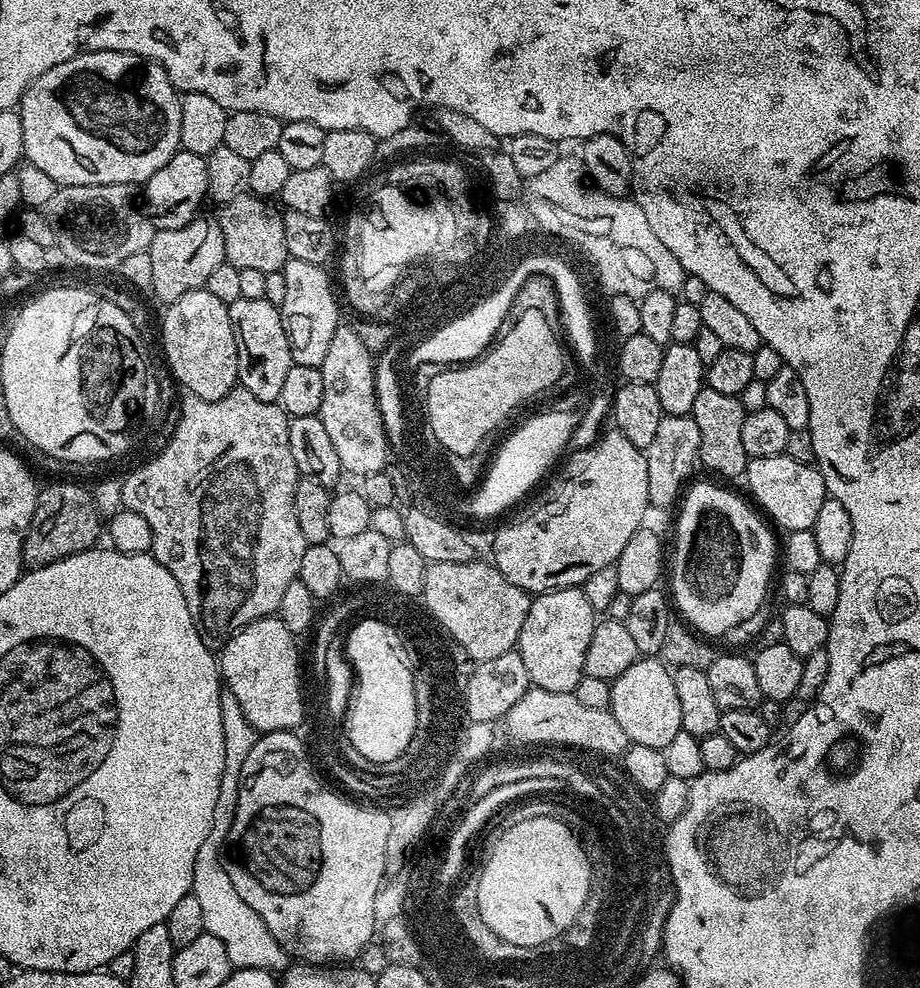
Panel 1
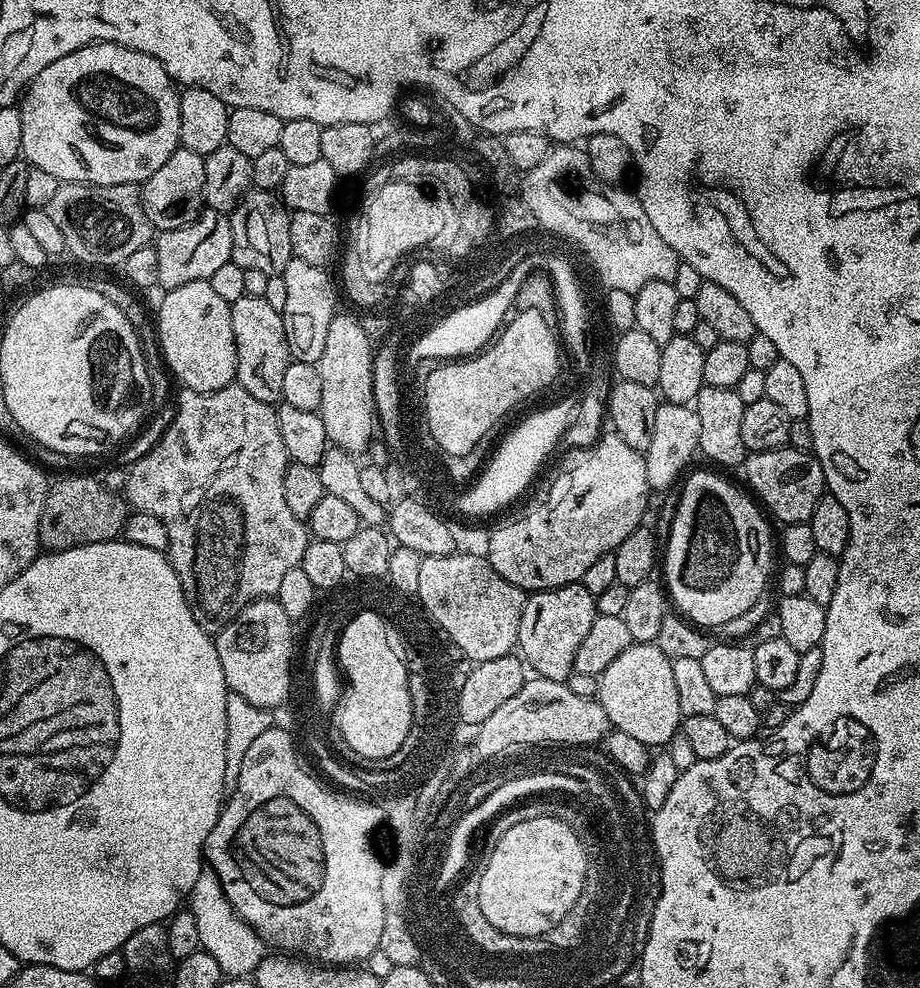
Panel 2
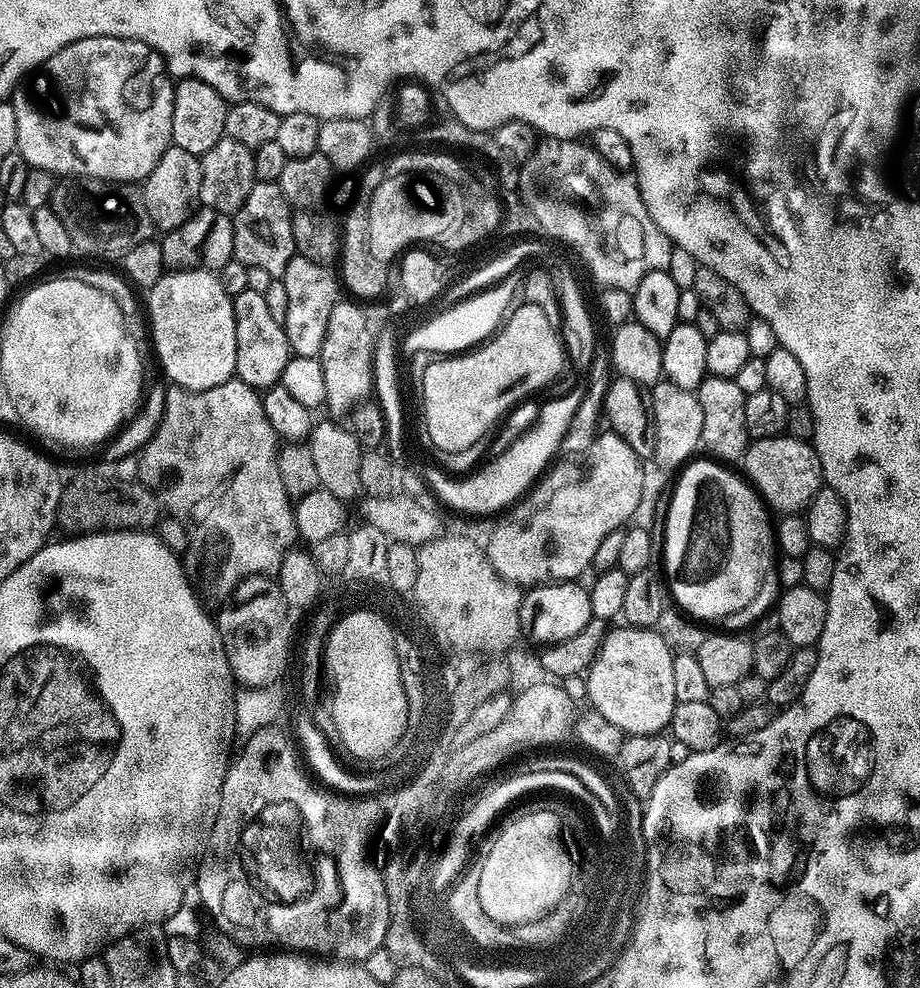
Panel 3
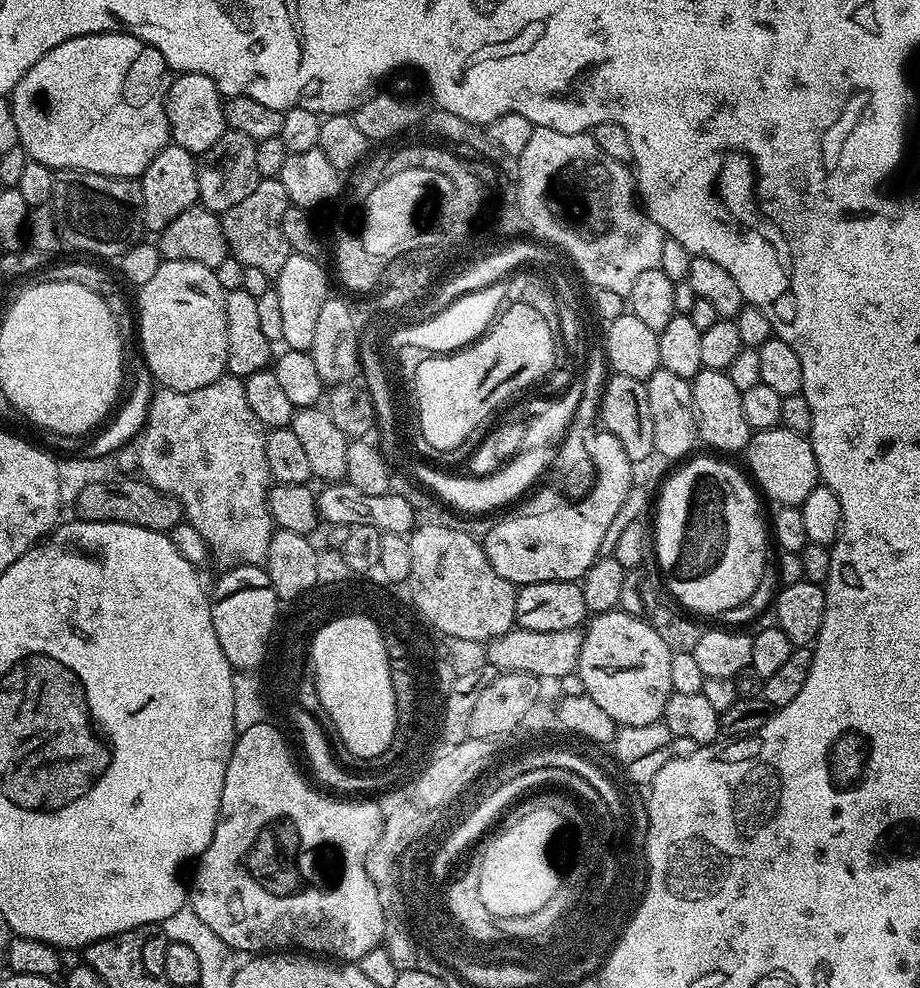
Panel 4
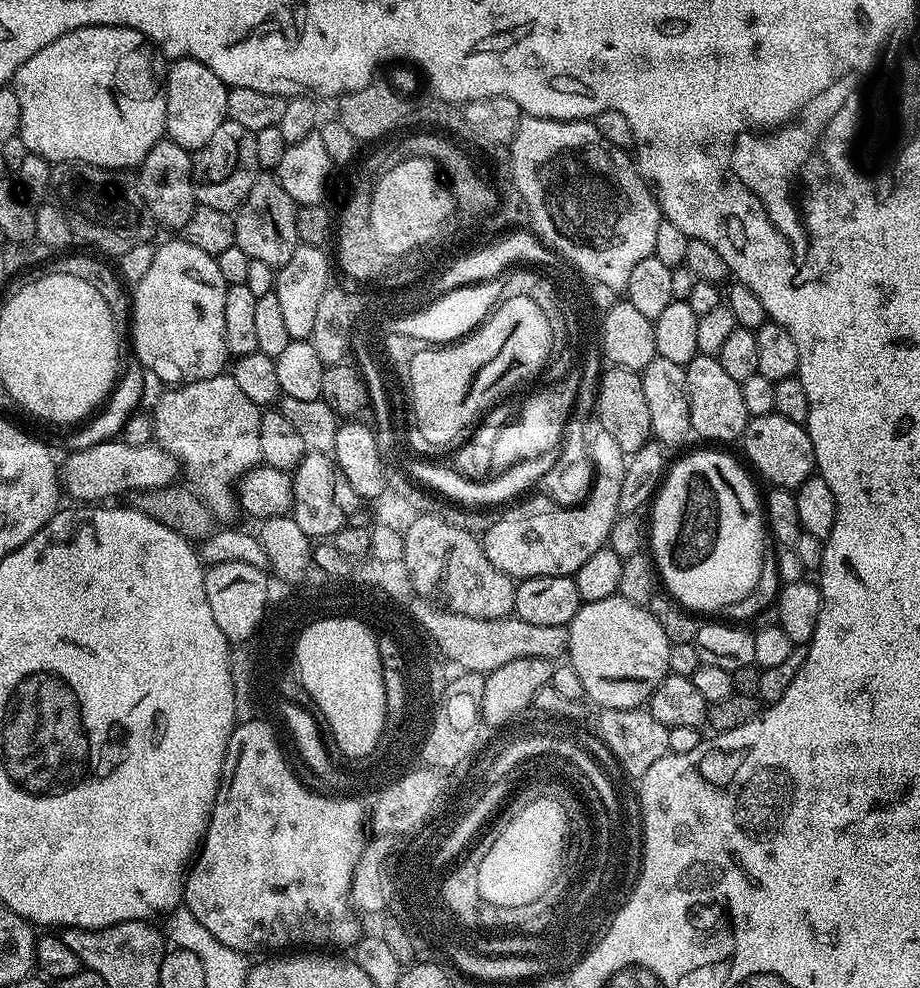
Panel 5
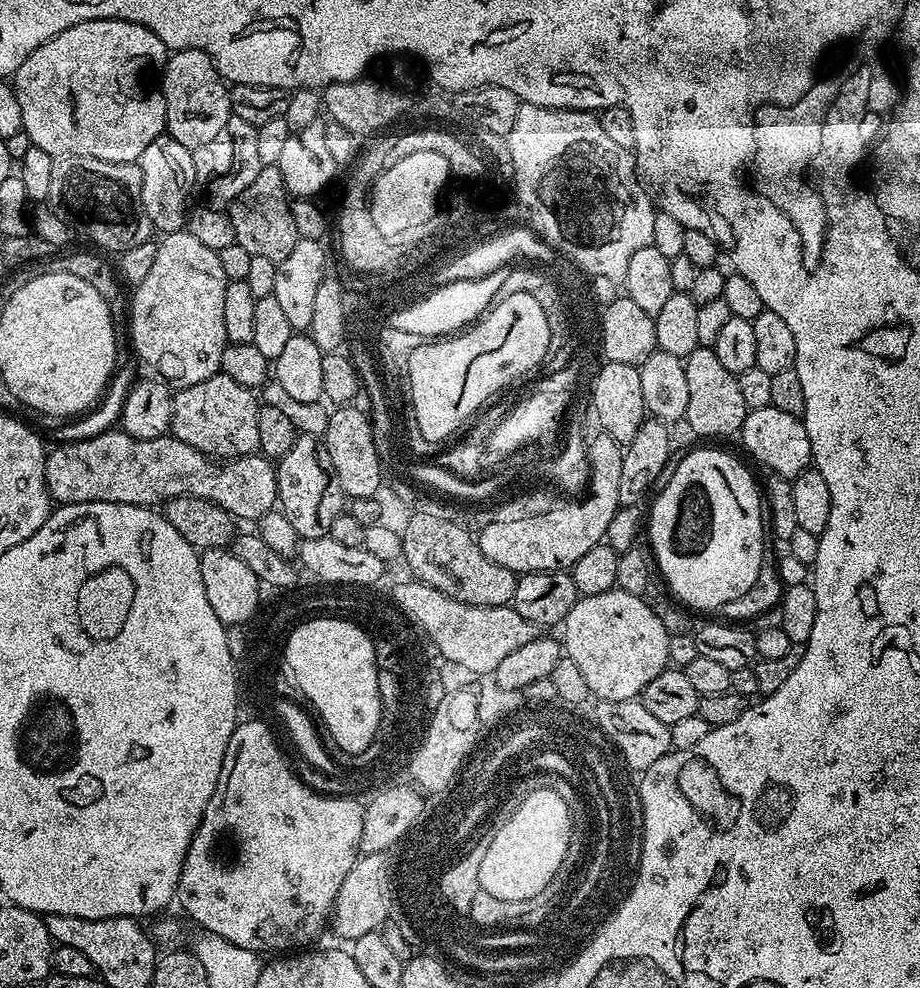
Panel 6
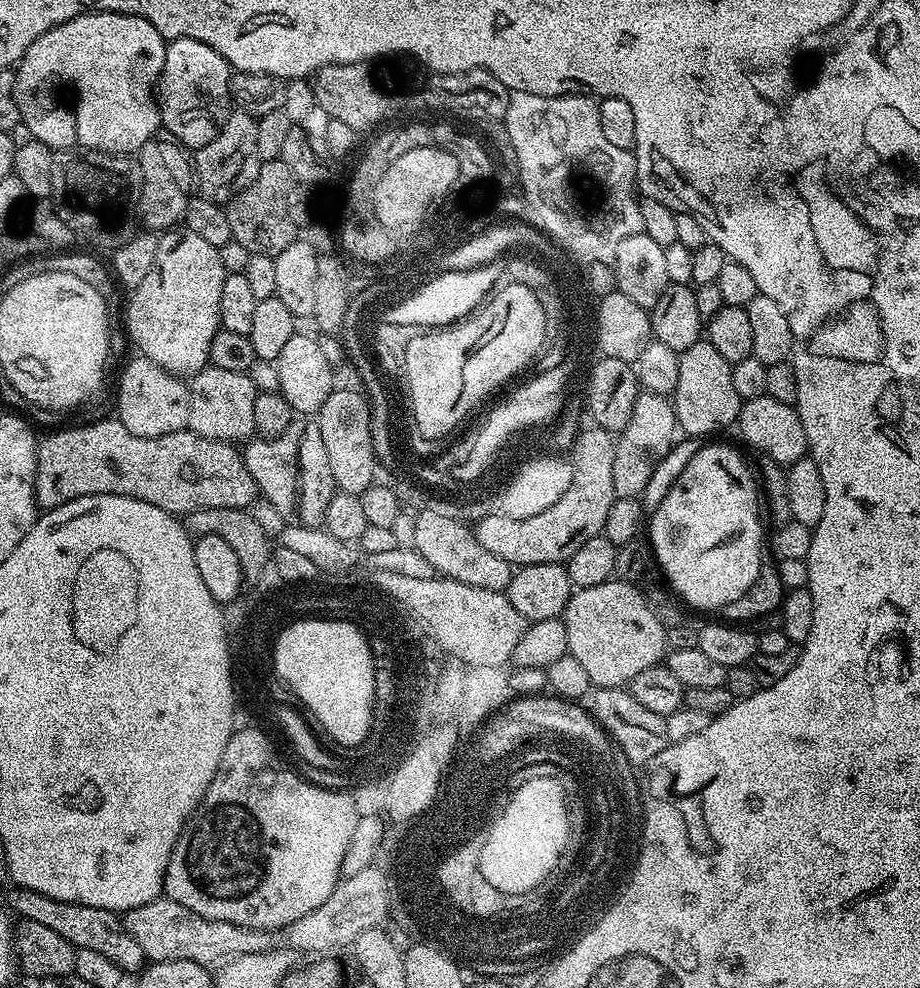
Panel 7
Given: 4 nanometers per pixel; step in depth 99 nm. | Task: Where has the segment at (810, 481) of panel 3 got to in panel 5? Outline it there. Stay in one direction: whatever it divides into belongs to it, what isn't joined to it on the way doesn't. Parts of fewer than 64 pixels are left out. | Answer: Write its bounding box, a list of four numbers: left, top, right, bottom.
[742,411,816,490]

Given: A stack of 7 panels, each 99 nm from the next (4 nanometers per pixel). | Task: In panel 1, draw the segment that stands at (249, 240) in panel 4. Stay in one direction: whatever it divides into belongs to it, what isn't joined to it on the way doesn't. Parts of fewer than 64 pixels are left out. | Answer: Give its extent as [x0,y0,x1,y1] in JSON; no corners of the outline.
[218,194,290,272]

